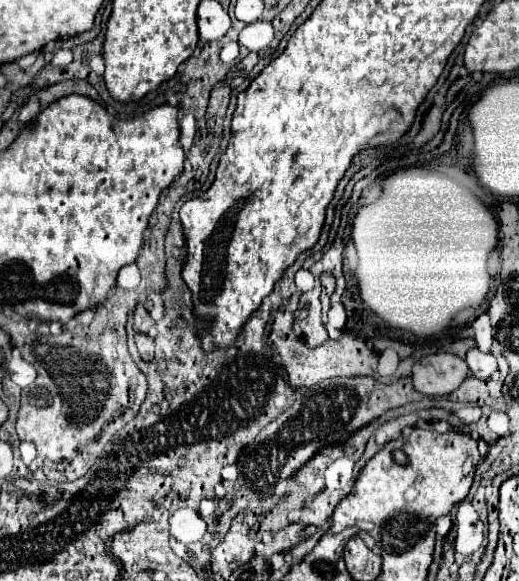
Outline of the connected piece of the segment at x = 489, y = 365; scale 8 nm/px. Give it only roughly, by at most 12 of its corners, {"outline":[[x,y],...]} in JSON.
{"outline":[[476,347],[466,353],[472,375],[488,379],[498,369],[490,353]]}

